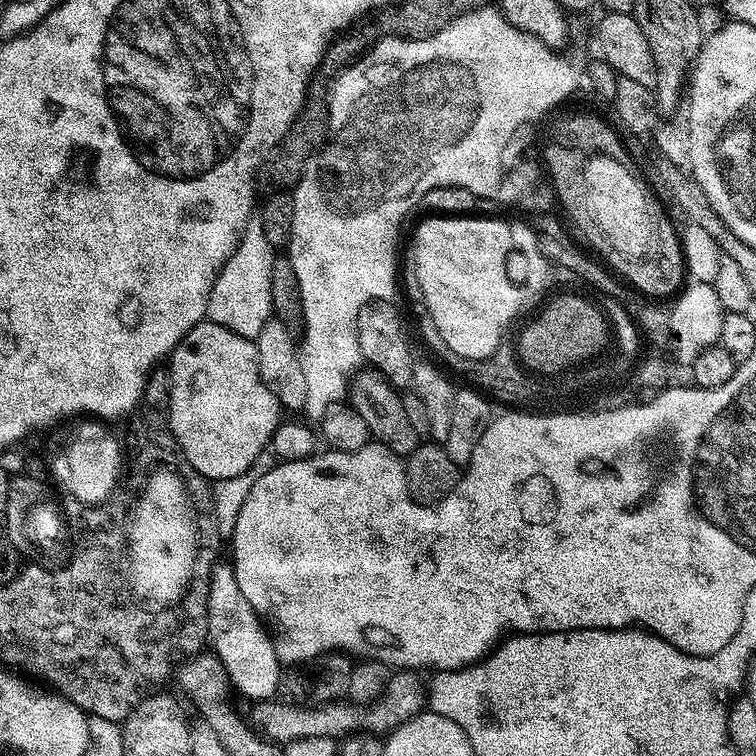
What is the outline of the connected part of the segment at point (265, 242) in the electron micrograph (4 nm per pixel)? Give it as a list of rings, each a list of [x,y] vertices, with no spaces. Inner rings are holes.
[[[263,219],[249,220],[240,244],[222,266],[210,290],[207,319],[218,326],[226,326],[226,330],[232,330],[239,336],[255,338],[274,316],[270,298],[270,270],[273,255],[274,245],[266,238]]]

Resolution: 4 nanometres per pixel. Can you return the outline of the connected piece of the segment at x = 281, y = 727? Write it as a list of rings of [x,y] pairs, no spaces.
[[[398,670],[390,677],[383,691],[375,701],[360,704],[348,698],[332,700],[330,703],[302,705],[295,702],[284,704],[279,700],[263,700],[252,712],[251,723],[273,743],[286,745],[298,738],[330,737],[335,740],[346,738],[354,733],[364,731],[368,734],[388,734],[412,716],[423,711],[426,704],[424,682],[412,670]]]

